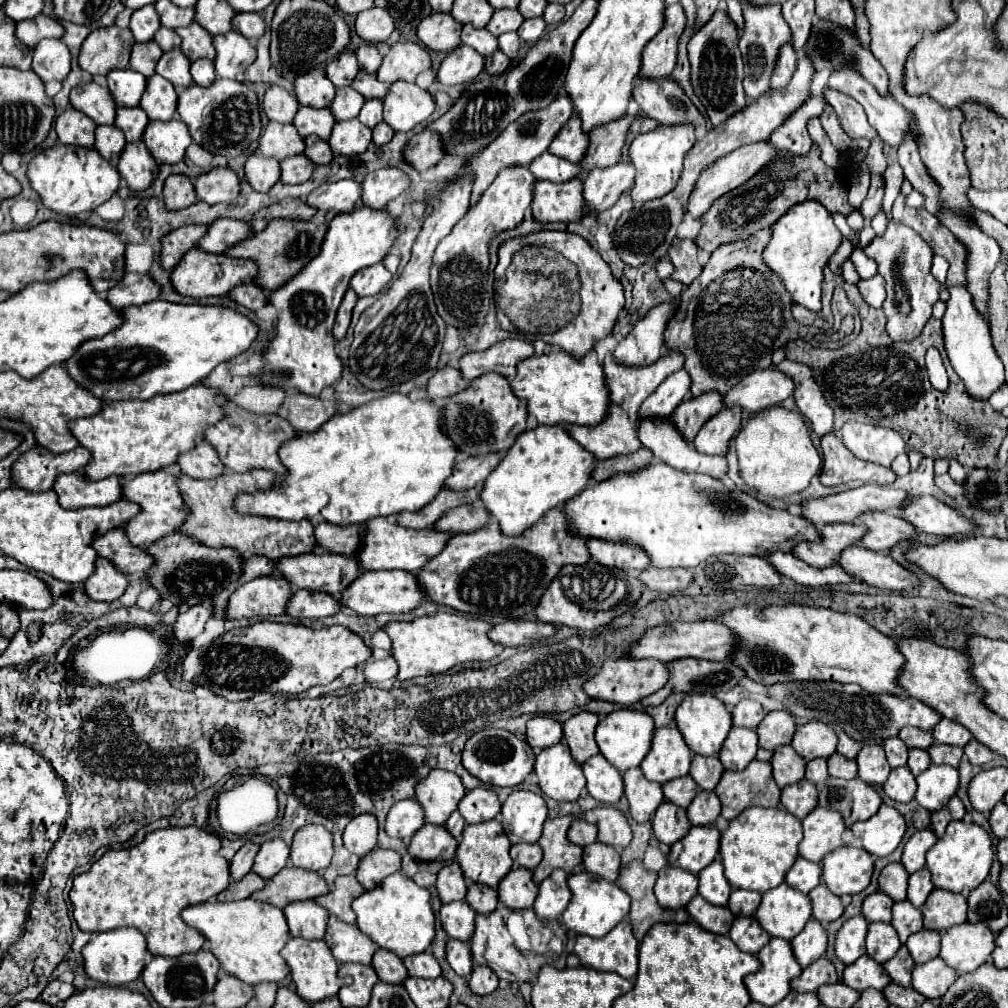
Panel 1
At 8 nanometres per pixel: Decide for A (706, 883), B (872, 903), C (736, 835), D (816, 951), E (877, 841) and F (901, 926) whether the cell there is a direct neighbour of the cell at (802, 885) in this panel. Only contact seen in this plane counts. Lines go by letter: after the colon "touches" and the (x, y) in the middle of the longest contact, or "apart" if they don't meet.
A: apart
B: apart
C: touches (789, 869)
D: apart
E: apart
F: apart

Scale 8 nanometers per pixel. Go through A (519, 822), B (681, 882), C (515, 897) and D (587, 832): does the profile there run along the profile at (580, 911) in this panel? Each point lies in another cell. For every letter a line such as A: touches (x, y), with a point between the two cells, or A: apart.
A: apart
B: apart
C: apart
D: apart

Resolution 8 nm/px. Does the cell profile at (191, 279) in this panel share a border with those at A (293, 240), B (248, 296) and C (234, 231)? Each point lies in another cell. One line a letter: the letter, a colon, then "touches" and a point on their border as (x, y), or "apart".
A: touches (245, 258)
B: touches (239, 285)
C: touches (209, 251)

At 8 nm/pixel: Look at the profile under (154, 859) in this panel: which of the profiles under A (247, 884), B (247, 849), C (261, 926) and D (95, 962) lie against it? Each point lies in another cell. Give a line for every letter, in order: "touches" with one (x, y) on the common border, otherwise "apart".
A: touches (222, 890)
B: touches (229, 872)
C: touches (189, 925)
D: touches (130, 927)

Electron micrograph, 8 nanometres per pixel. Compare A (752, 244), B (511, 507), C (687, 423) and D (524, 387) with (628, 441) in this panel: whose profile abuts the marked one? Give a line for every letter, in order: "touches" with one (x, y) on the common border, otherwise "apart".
A: touches (679, 354)
B: touches (580, 444)
C: apart
D: touches (608, 406)

